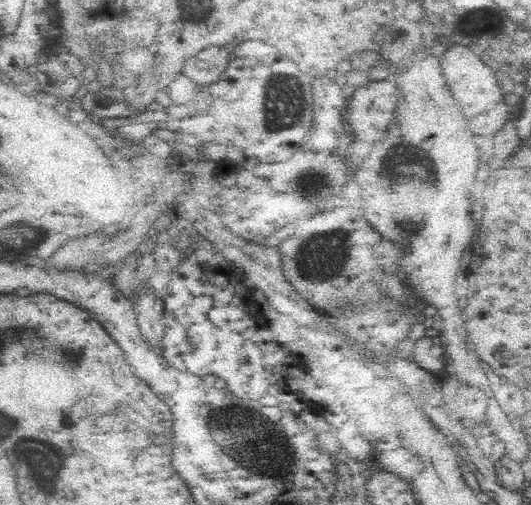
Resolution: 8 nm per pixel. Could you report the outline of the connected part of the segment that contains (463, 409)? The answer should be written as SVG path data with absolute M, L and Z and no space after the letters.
M458 384L458 392L450 408L457 416L480 425L486 421L488 405L487 394L479 388Z

